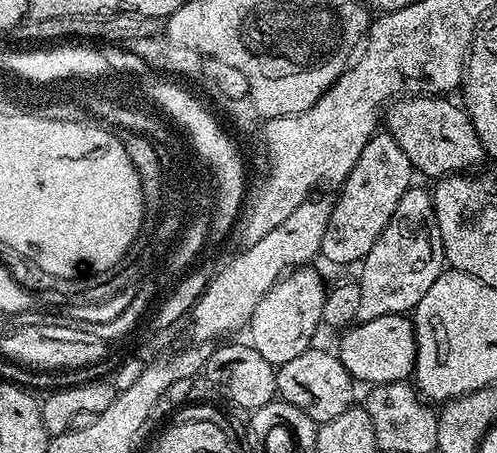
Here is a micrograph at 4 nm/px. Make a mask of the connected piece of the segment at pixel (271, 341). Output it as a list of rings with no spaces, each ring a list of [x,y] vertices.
[[[298,267],[273,283],[266,295],[256,304],[246,325],[250,345],[276,368],[311,349],[312,340],[322,326],[327,289],[321,276],[312,268],[314,267]]]

